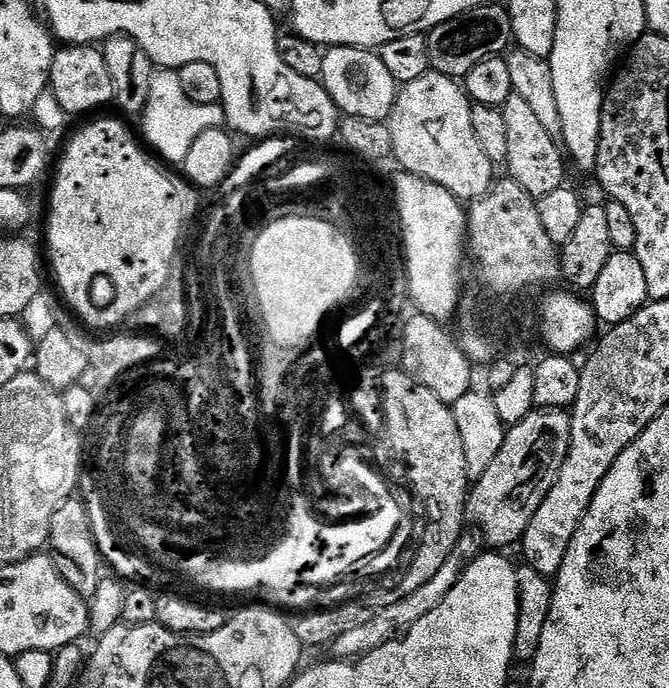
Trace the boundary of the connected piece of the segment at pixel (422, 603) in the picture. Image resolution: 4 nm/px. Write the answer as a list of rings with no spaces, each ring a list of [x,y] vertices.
[[[471,534],[461,536],[460,541],[454,546],[450,558],[446,558],[445,564],[442,565],[442,570],[438,570],[438,574],[434,574],[434,578],[430,578],[430,582],[424,583],[419,590],[414,590],[414,594],[410,594],[410,598],[402,598],[402,602],[397,602],[394,606],[379,609],[372,615],[370,622],[365,622],[355,630],[342,634],[342,638],[338,638],[330,645],[331,655],[342,660],[355,660],[366,655],[367,652],[378,650],[378,646],[404,635],[410,626],[414,626],[414,622],[418,622],[418,618],[426,618],[426,614],[430,614],[430,610],[434,610],[434,606],[439,606],[442,598],[446,598],[446,594],[450,594],[450,590],[454,590],[454,586],[460,581],[460,576],[464,573],[470,558],[481,555],[481,552],[482,547],[480,548],[478,537],[471,536]]]

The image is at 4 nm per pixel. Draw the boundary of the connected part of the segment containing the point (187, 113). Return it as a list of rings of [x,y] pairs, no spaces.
[[[158,70],[150,82],[150,98],[142,113],[144,120],[143,139],[153,144],[170,163],[183,165],[186,154],[190,154],[190,146],[194,146],[194,138],[206,130],[219,128],[225,122],[223,105],[211,104],[202,106],[198,102],[190,102],[186,90],[182,90],[179,71]]]

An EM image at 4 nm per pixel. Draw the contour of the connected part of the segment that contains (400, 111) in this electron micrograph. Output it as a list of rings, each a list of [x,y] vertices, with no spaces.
[[[429,70],[422,74],[422,78],[414,78],[414,82],[403,85],[397,91],[396,105],[392,107],[392,115],[386,121],[390,126],[390,134],[394,137],[392,156],[401,164],[399,167],[405,172],[441,184],[462,202],[482,199],[491,190],[498,176],[492,160],[486,156],[486,150],[482,150],[482,142],[478,142],[478,137],[474,134],[474,122],[470,119],[472,105],[467,92],[453,77]]]

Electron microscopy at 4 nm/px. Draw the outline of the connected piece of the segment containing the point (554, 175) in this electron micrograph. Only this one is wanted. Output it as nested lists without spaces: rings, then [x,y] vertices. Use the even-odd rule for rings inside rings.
[[[514,94],[506,98],[502,111],[506,118],[507,175],[517,180],[530,195],[537,198],[565,187],[567,180],[564,179],[568,176],[569,168],[566,163],[565,149],[558,143],[554,133],[546,130],[546,126],[542,126],[542,121],[538,119],[538,114],[534,114],[530,102]],[[564,160],[566,165],[564,165]]]

